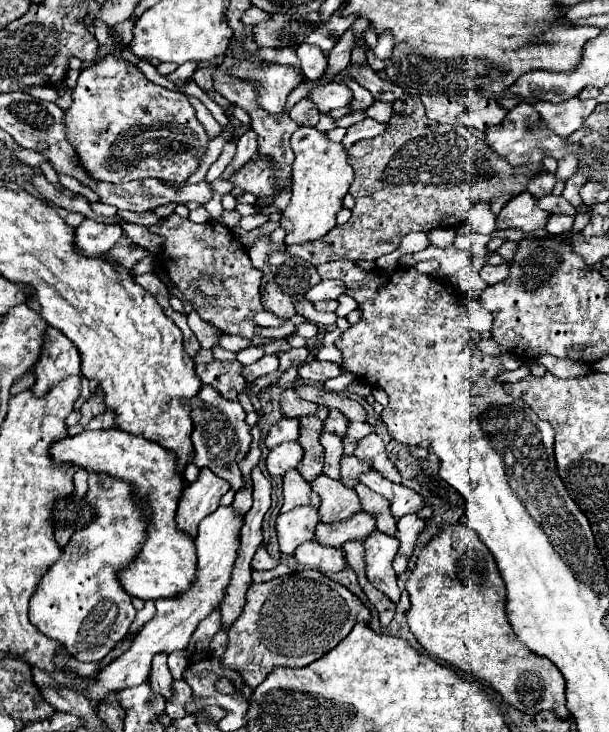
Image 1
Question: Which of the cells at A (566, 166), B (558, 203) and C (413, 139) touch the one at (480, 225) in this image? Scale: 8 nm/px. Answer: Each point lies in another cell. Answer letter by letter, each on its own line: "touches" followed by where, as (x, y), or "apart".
A: apart
B: apart
C: touches (474, 206)

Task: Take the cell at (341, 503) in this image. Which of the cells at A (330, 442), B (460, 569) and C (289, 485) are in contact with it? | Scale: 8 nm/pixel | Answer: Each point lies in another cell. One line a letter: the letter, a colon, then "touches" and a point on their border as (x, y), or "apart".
A: touches (330, 477)
B: apart
C: touches (316, 494)

